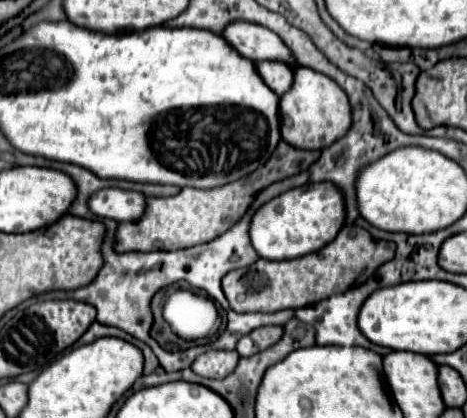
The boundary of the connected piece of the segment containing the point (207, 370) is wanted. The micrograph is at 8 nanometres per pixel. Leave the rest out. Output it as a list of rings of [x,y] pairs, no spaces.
[[[210,350],[210,352],[204,352],[202,356],[198,356],[198,358],[194,360],[192,370],[194,370],[198,376],[222,380],[222,378],[226,378],[228,374],[234,372],[234,368],[238,366],[238,360],[240,360],[240,354],[238,354],[236,350],[234,350],[234,352]]]

